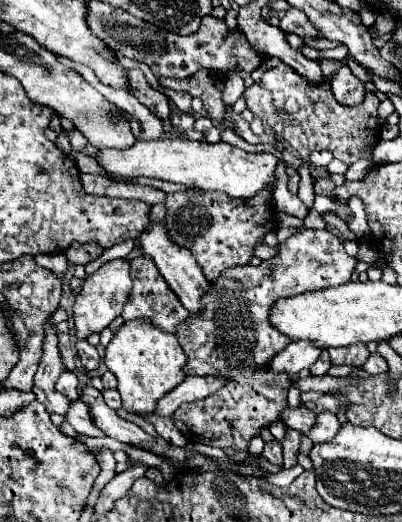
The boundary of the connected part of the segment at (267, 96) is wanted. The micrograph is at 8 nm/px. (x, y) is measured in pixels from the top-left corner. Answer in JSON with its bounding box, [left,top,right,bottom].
[243,63,379,165]

